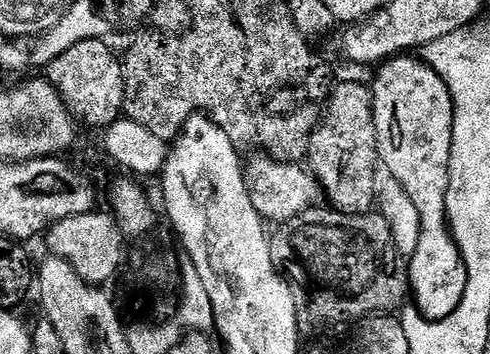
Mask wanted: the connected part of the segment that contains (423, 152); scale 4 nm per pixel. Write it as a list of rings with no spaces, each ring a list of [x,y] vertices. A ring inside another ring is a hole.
[[[395,56],[377,70],[372,93],[378,160],[383,167],[386,165],[385,173],[408,192],[416,212],[420,212],[420,244],[416,244],[416,252],[408,259],[412,302],[424,317],[439,322],[456,312],[468,280],[446,219],[454,123],[452,96],[444,80],[421,57]]]

